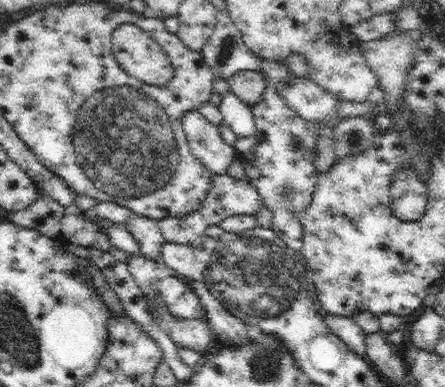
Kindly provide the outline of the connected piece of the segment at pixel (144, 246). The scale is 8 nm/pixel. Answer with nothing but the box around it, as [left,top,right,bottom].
[125,214,166,262]

